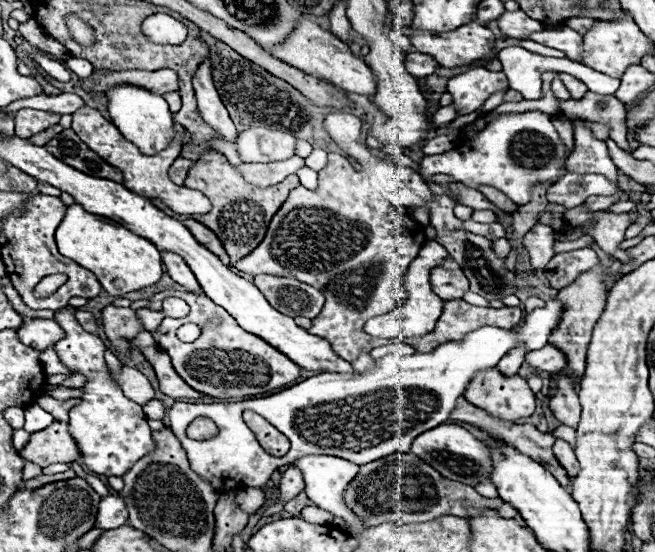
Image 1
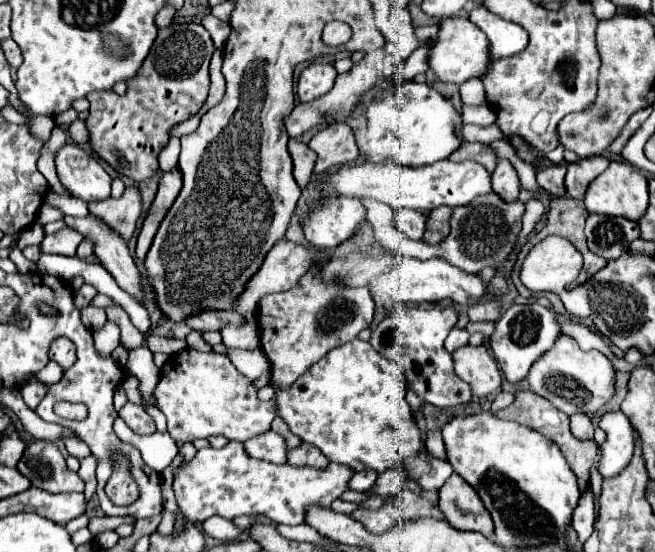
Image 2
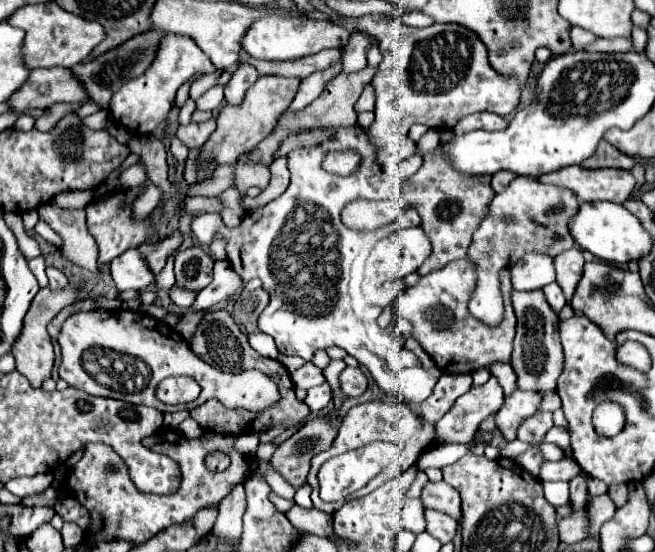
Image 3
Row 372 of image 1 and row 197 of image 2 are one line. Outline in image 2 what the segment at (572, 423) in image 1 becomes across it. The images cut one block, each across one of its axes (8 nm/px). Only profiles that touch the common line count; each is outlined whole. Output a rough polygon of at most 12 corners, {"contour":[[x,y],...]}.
{"contour":[[566,166],[538,170],[538,186],[548,194],[566,196]]}

